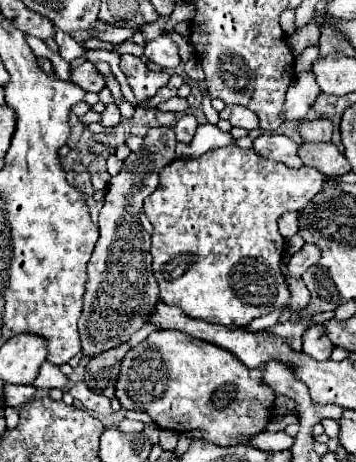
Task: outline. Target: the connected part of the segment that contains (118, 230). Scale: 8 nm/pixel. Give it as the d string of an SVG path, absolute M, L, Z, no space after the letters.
M155 127L149 129L149 133L143 139L143 149L137 153L131 153L117 177L109 179L109 189L105 195L105 205L99 213L99 231L101 237L95 245L93 257L87 265L87 285L85 285L85 295L83 295L83 313L79 317L79 337L81 337L81 355L83 357L95 357L103 351L109 351L111 347L117 347L129 339L135 331L139 331L153 309L153 303L159 301L159 289L151 271L151 241L149 233L143 231L139 225L139 209L143 207L145 197L149 197L157 185L159 185L159 173L163 167L167 167L175 159L175 133L173 127Z

